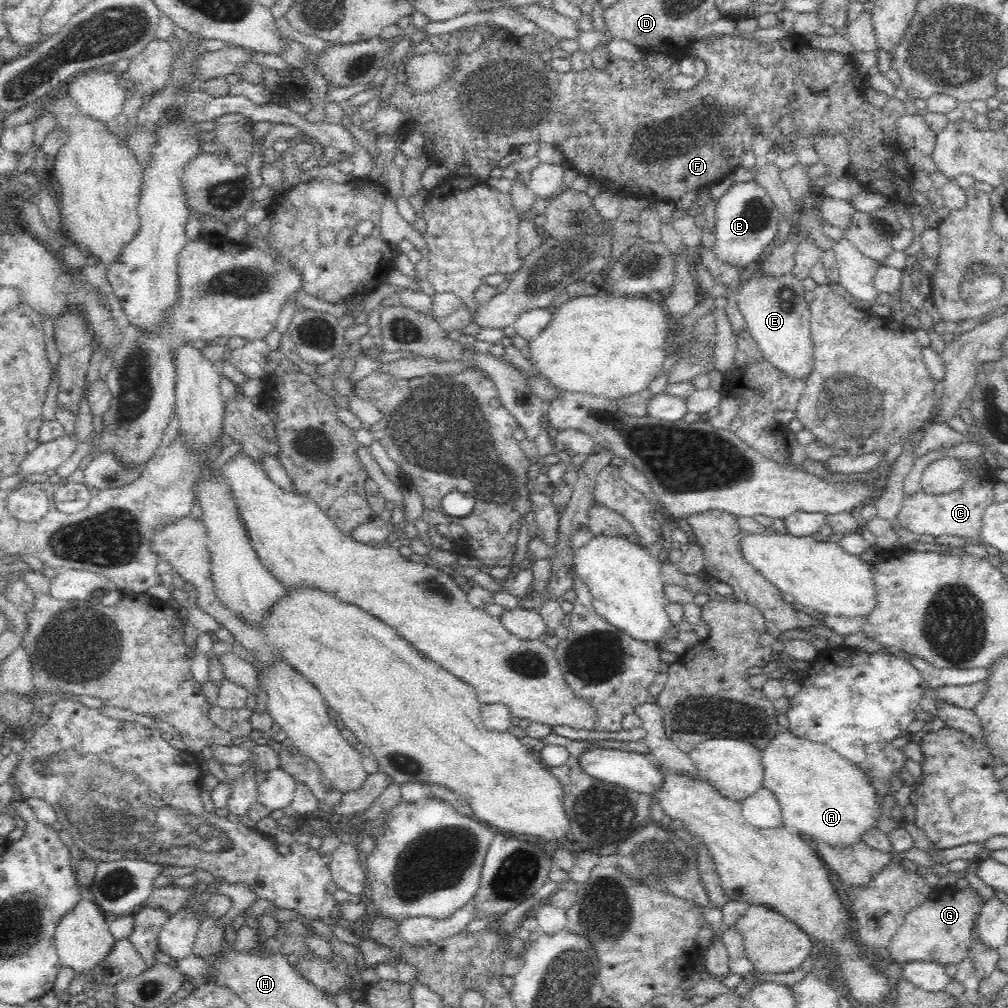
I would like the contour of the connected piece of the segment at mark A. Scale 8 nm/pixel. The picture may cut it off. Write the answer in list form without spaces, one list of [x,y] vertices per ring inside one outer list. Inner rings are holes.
[[[779,726],[776,735],[759,750],[762,765],[762,786],[767,788],[779,802],[783,825],[790,832],[806,834],[812,841],[823,840],[832,846],[844,846],[852,840],[861,840],[862,833],[879,825],[880,812],[874,803],[874,789],[864,773],[847,758],[836,753],[824,743],[800,737],[790,728]]]

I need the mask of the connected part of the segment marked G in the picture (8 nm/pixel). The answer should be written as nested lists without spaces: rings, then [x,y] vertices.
[[[940,889],[934,892],[924,904],[908,912],[886,946],[895,967],[909,961],[936,962],[943,967],[946,964],[957,966],[969,958],[968,946],[975,931],[980,904],[982,898],[974,899],[970,891]]]

